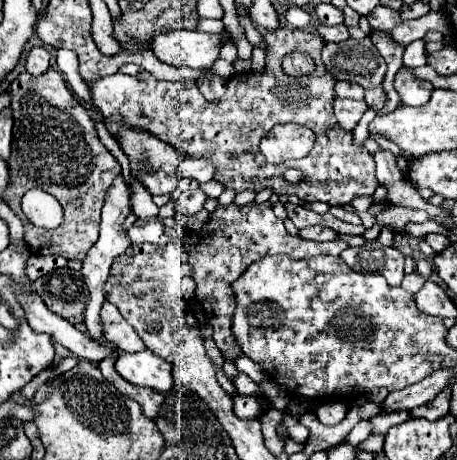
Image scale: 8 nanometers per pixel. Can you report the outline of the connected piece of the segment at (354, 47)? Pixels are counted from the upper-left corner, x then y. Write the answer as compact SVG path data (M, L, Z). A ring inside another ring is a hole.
M365 36L361 40L349 38L349 40L339 42L339 44L325 44L323 46L323 64L335 80L355 80L357 84L361 84L365 88L367 106L379 112L379 106L385 102L383 78L387 72L387 64L381 58L381 54L377 52L377 48L369 36Z

